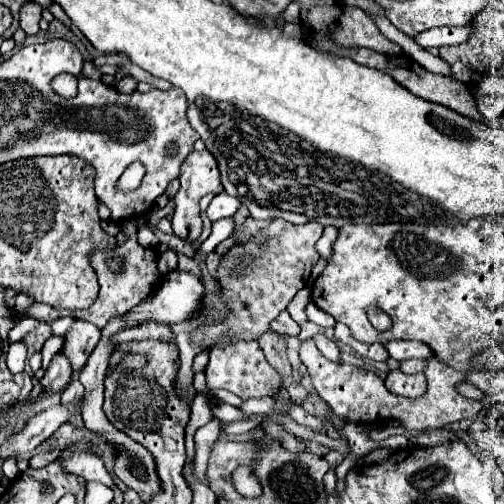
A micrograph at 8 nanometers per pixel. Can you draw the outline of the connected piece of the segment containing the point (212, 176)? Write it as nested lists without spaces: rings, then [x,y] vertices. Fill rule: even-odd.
[[[208,150],[190,152],[182,164],[182,170],[180,170],[180,190],[174,196],[174,202],[176,202],[176,210],[172,216],[174,236],[178,236],[184,242],[196,242],[198,240],[198,236],[200,236],[200,206],[198,206],[198,202],[208,192],[212,192],[212,194],[224,192],[224,188],[220,184],[220,172],[218,172],[216,160]]]

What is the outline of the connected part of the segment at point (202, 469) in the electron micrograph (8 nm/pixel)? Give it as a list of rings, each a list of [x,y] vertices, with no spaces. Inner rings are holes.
[[[212,418],[208,424],[196,430],[194,442],[196,442],[196,458],[194,458],[194,474],[206,482],[206,466],[210,458],[210,444],[214,444],[220,436],[220,422],[218,418]]]

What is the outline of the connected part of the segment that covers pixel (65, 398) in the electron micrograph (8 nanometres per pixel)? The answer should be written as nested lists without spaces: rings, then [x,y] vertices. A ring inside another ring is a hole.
[[[72,380],[68,388],[62,392],[62,404],[78,404],[78,400],[82,400],[82,394],[84,394],[82,384]]]

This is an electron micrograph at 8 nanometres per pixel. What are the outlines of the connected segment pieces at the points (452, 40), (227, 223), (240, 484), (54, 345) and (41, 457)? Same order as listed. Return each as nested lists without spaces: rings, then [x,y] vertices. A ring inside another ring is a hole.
[[[470,24],[468,26],[460,26],[460,28],[430,28],[426,32],[420,32],[418,36],[414,36],[414,40],[422,46],[422,48],[430,48],[430,46],[446,46],[446,44],[462,44],[468,40],[468,36],[472,34]]]
[[[223,218],[213,223],[211,234],[200,244],[198,248],[198,254],[202,260],[206,260],[206,256],[222,242],[230,236],[231,229],[234,226],[232,218]]]
[[[250,464],[238,466],[236,472],[232,472],[232,484],[236,492],[244,498],[258,498],[262,496],[262,484],[258,476],[254,476],[254,470]]]
[[[52,336],[42,348],[42,369],[46,370],[53,358],[58,353],[64,344],[64,336]]]
[[[52,450],[52,452],[48,452],[48,454],[38,454],[38,456],[34,456],[34,458],[30,460],[30,466],[32,466],[32,468],[42,468],[42,466],[54,462],[54,460],[58,458],[58,454],[60,454],[60,450]]]

